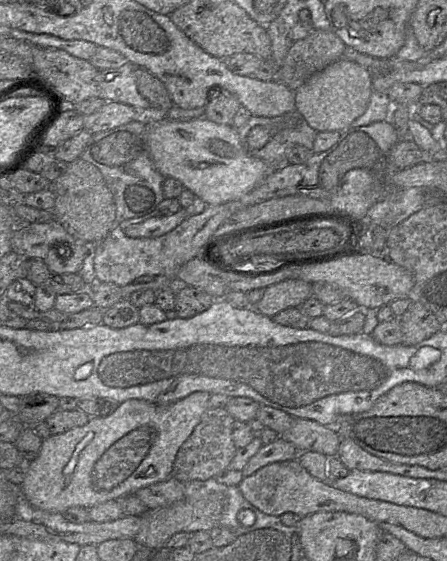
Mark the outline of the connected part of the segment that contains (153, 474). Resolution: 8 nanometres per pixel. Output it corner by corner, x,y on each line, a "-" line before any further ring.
197,391
168,405
158,405
143,399
129,399
120,403
110,415
93,416
84,426
50,435
42,441
38,456
27,462
26,476
21,484
26,499
38,509
63,513
73,506
90,508
167,480
171,477
179,448
209,409
210,395
205,391

